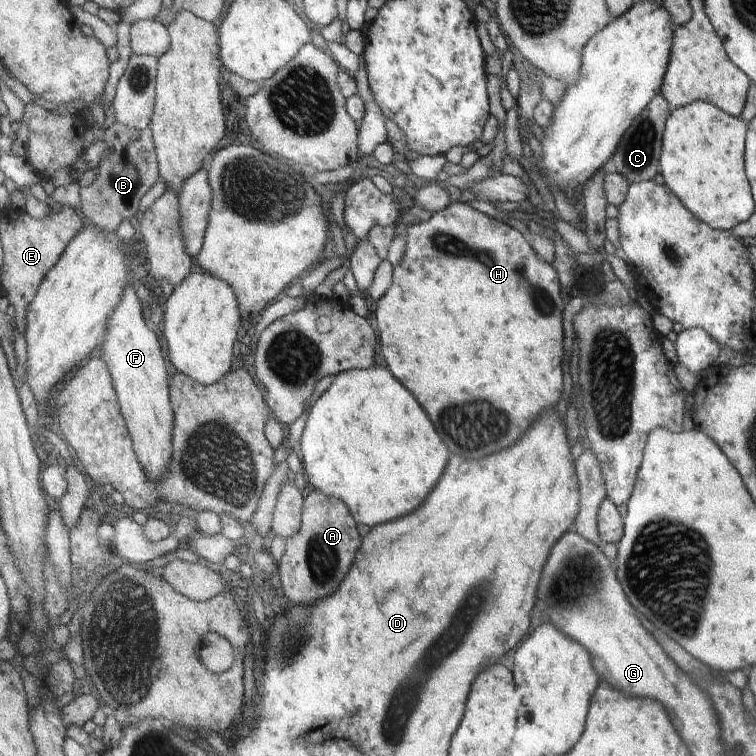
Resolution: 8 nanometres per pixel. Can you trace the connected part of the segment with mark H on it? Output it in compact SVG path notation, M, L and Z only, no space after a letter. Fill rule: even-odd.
M468 202L452 203L450 208L433 213L428 221L409 225L406 230L407 248L405 248L403 262L393 267L392 284L377 300L375 318L379 329L380 350L395 378L403 382L403 386L407 386L414 395L417 394L423 410L431 414L431 420L439 430L439 436L443 438L443 442L447 442L447 446L451 446L451 452L467 460L479 460L483 456L499 452L505 446L511 446L529 428L535 416L545 408L553 408L553 404L561 396L563 376L561 376L559 362L563 356L561 354L561 340L563 340L561 311L564 302L560 295L558 276L550 264L539 260L537 254L523 240L521 232L517 232L517 228L513 230L509 228L509 224L505 226L503 221L492 217L487 218L484 213L472 208ZM473 410L477 410L477 418L483 418L483 426L475 424Z

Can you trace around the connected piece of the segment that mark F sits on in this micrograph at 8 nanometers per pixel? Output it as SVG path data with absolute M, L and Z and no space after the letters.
M132 284L127 286L123 300L107 326L107 338L102 351L111 370L115 390L118 391L122 414L127 418L127 426L135 442L135 452L147 470L147 478L153 489L159 489L166 482L170 476L171 462L174 461L171 378L161 348L157 334L145 324L143 304L137 298L137 291Z

